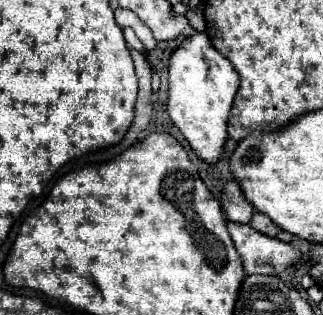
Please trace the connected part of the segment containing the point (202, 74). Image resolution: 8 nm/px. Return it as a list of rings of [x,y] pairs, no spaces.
[[[194,30],[194,36],[188,36],[168,60],[168,102],[166,110],[174,126],[184,134],[192,150],[206,162],[216,162],[220,150],[228,138],[226,122],[232,108],[232,100],[238,90],[238,74],[232,64],[212,46],[210,38]]]

